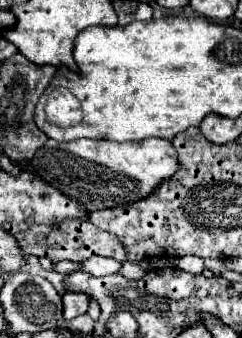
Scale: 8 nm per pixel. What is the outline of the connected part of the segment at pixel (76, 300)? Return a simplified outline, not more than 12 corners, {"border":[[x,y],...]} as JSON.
{"border":[[75,292],[63,294],[65,320],[87,312],[91,298]]}

